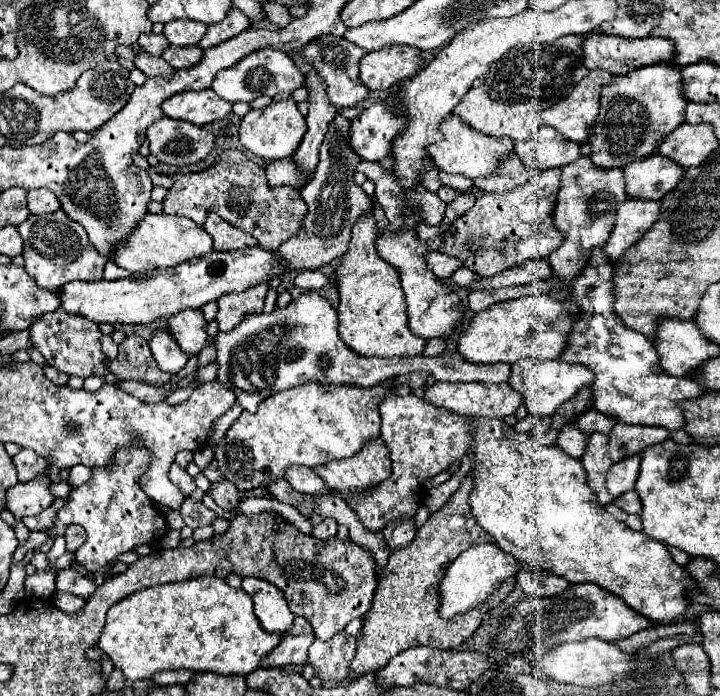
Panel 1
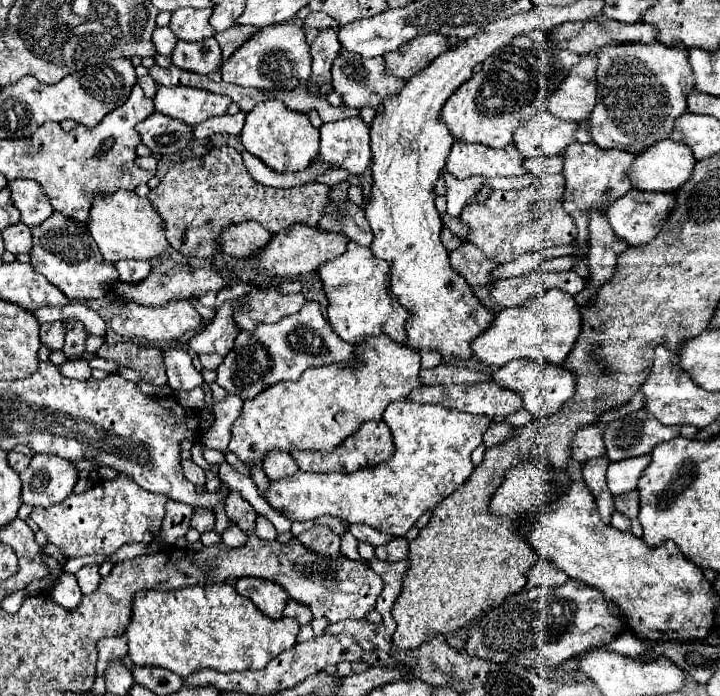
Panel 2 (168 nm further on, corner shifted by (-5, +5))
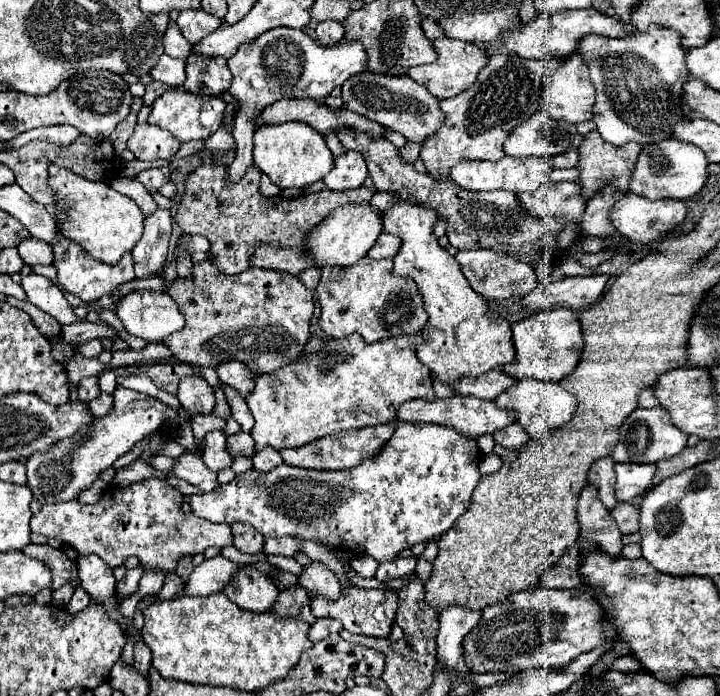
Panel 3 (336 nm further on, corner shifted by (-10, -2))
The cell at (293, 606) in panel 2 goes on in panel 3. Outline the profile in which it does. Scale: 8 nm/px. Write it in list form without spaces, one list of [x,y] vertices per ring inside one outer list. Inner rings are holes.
[[[288,586],[278,594],[278,600],[272,604],[272,612],[278,616],[298,616],[308,624],[316,622],[316,616],[310,612],[310,598],[302,586]]]

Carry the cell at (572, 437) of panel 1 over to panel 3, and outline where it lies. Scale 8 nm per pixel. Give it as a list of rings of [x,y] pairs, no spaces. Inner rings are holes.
[[[610,456],[600,458],[592,464],[592,468],[588,472],[588,484],[598,490],[598,498],[602,498],[602,504],[608,510],[612,510],[618,504],[618,500],[614,496],[614,484],[616,484],[614,460]]]

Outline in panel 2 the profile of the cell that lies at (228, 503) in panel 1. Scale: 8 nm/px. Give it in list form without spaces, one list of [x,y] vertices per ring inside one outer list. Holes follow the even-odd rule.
[[[231,491],[229,497],[225,499],[225,509],[227,509],[227,517],[241,527],[243,533],[251,533],[255,529],[255,509],[251,507],[249,501],[245,501],[241,497],[239,491]]]

